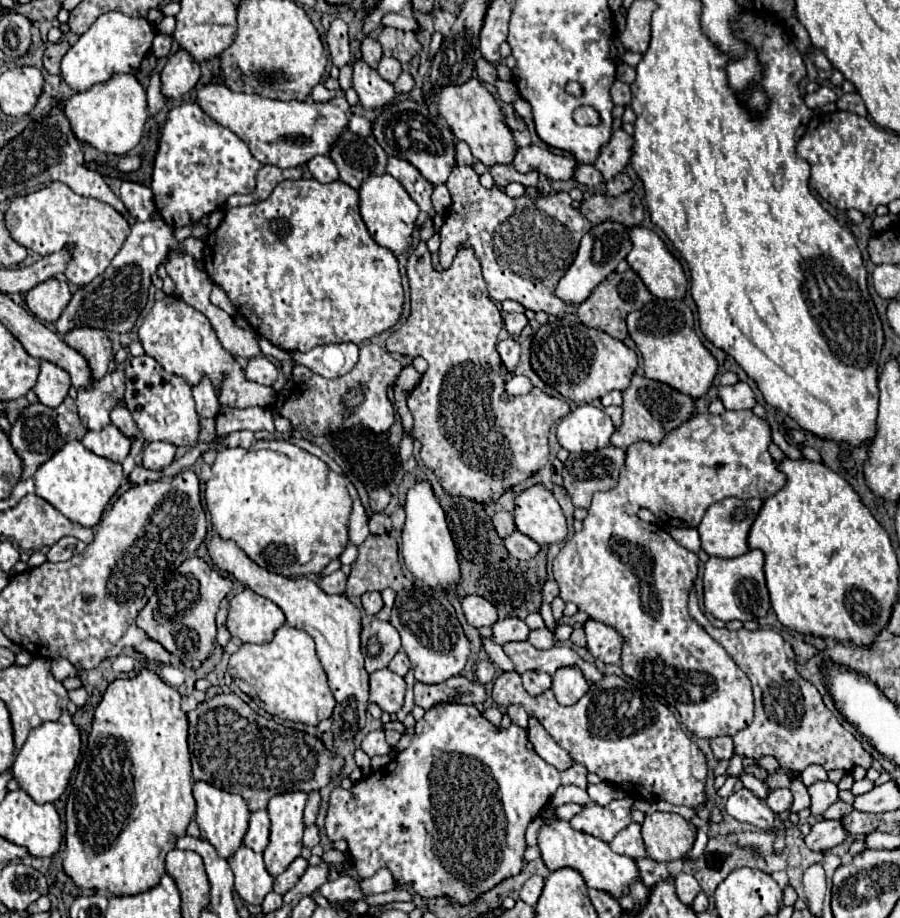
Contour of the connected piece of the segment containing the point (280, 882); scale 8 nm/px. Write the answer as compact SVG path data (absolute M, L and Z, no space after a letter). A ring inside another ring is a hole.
M301 856L295 858L295 860L289 864L289 868L275 878L273 890L275 890L277 894L285 894L287 890L291 890L291 888L299 882L299 878L303 876L303 872L305 872L307 866L309 866L309 864L307 864L305 858L301 858Z

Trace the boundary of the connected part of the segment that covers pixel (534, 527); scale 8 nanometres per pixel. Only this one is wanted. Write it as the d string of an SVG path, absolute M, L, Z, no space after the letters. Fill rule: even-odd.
M533 486L515 498L515 526L525 536L533 538L539 546L559 544L567 536L567 520L553 498L543 486Z

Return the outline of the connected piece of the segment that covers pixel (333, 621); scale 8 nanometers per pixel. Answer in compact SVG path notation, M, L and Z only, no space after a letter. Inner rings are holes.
M217 534L211 536L207 542L209 554L221 570L233 574L239 582L255 590L257 594L273 600L287 618L287 624L291 628L307 632L315 644L317 644L317 656L325 668L329 688L335 698L335 708L333 708L333 726L331 732L337 738L351 740L363 726L365 726L365 716L367 716L367 704L369 704L369 672L363 666L363 656L361 656L361 644L359 644L359 634L361 634L361 612L359 608L343 594L329 596L325 594L317 582L301 576L301 578L285 578L273 572L267 572L259 568L243 550L237 548L235 542L231 540L221 540Z

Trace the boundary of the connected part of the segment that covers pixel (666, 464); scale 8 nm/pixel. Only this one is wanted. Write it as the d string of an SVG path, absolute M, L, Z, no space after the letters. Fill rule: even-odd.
M727 410L727 412L723 412L721 416L715 416L715 414L709 414L709 412L697 414L697 416L693 416L689 422L685 422L683 426L679 426L677 430L669 432L669 434L663 438L663 442L657 444L657 446L653 446L653 444L649 444L649 442L637 442L637 444L633 444L633 446L627 450L627 460L625 460L625 466L621 468L621 476L619 476L617 486L615 486L613 490L609 490L609 492L597 492L597 494L593 496L593 504L591 504L591 508L589 508L589 514L587 514L587 518L583 520L583 530L577 532L573 538L569 538L569 540L565 542L565 546L561 548L561 552L557 554L557 558L553 560L553 576L555 576L557 584L559 584L559 596L561 596L563 600L567 600L567 602L575 602L575 604L579 606L579 610L587 612L591 618L601 620L601 622L605 622L605 624L617 628L617 632L621 632L621 636L623 636L623 640L625 640L625 644L623 644L623 654L621 654L621 668L623 668L623 672L625 672L627 676L635 678L635 680L645 680L645 682L653 688L655 694L661 694L661 696L667 700L667 704L673 704L673 706L677 708L677 712L681 714L681 722L685 724L687 732L691 732L691 734L697 736L697 738L707 738L707 740L711 740L711 738L717 738L717 736L735 736L739 730L747 728L747 726L751 724L751 720L753 720L753 710L755 710L755 708L753 708L751 684L749 684L749 678L745 676L745 672L741 672L741 668L729 658L729 654L727 654L727 652L689 616L689 612L687 612L689 588L691 588L691 584L693 584L693 580L695 580L695 576L697 576L698 573L698 556L695 556L695 554L689 552L689 550L685 550L683 546L679 546L679 544L677 544L665 530L661 530L659 526L653 526L653 524L649 524L649 522L639 520L637 510L639 510L639 508L647 508L647 510L651 510L653 514L663 512L663 514L667 514L667 516L679 520L683 526L697 528L699 522L701 522L701 518L703 518L703 514L707 512L707 508L709 508L711 504L723 500L723 498L729 498L729 496L743 498L743 500L747 500L747 498L757 498L757 496L759 496L759 498L769 498L769 496L773 496L773 492L779 492L779 490L785 486L785 474L777 468L777 462L771 458L771 454L769 454L769 450L767 450L769 444L771 444L771 426L769 426L769 422L763 420L763 418L759 418L759 416L755 416L751 410L737 410L737 412L735 412L735 410Z

